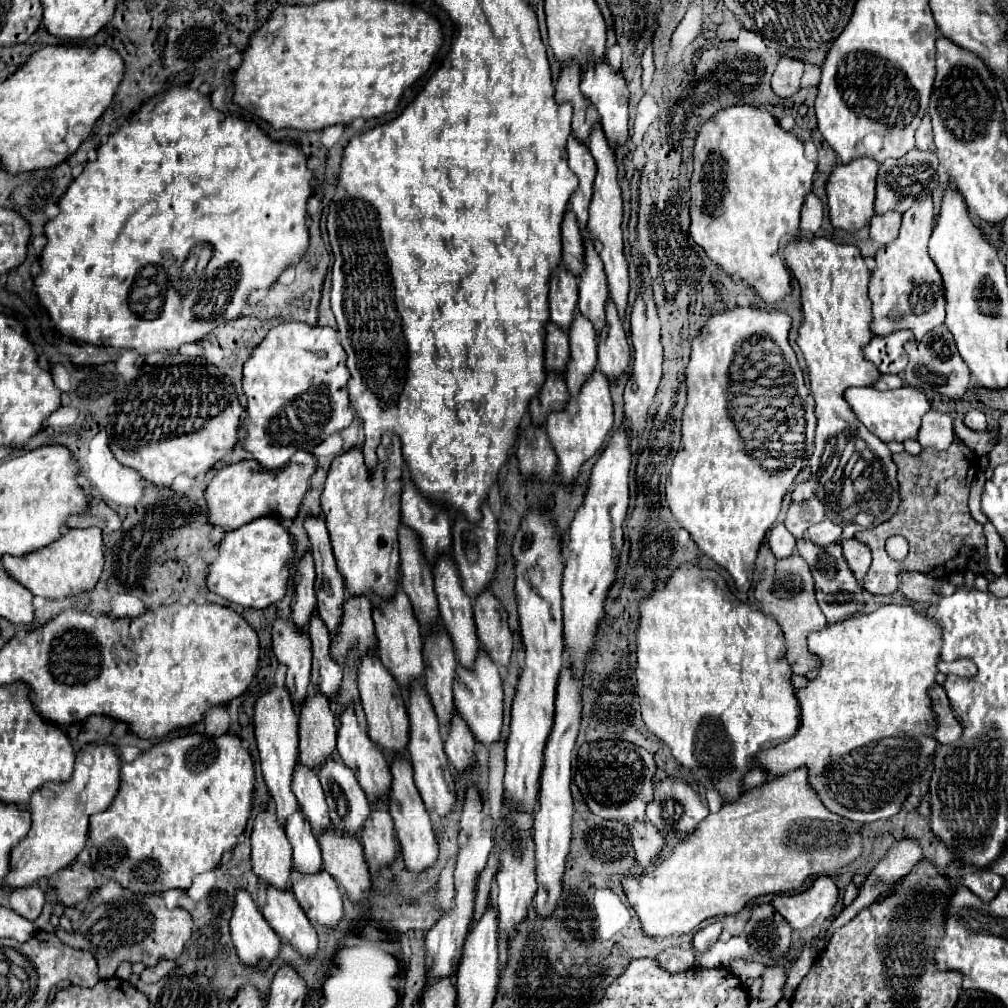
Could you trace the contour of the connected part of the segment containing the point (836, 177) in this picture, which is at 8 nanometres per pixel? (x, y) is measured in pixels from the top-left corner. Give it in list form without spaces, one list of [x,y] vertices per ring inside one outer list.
[[[858,157],[846,165],[840,163],[832,169],[826,181],[826,195],[828,195],[828,207],[830,207],[830,221],[834,227],[844,231],[858,231],[872,219],[876,173],[878,173],[878,163],[870,157]]]

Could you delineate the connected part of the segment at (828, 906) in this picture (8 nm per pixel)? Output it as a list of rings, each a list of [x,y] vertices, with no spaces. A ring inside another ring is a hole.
[[[826,875],[816,877],[816,881],[802,893],[780,895],[772,901],[774,909],[790,923],[794,931],[804,931],[806,927],[812,927],[820,919],[822,921],[830,919],[836,903],[838,887]]]

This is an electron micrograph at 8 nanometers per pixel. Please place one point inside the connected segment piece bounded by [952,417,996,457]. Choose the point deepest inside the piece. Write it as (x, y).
(980, 443)

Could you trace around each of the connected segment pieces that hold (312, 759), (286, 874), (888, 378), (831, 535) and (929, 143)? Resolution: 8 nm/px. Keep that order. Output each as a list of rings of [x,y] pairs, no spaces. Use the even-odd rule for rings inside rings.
[[[320,691],[302,701],[298,715],[298,761],[318,771],[318,765],[336,751],[336,717],[330,711],[330,701]]]
[[[272,809],[260,811],[252,827],[252,869],[260,881],[286,889],[292,871],[292,847]]]
[[[880,375],[880,379],[874,383],[876,389],[894,389],[894,387],[902,387],[902,379],[898,375]]]
[[[824,519],[812,527],[808,527],[808,537],[812,543],[820,545],[820,547],[826,547],[830,543],[836,543],[840,539],[840,533],[842,533],[842,527],[832,523],[830,519]]]
[[[924,115],[924,117],[922,117],[920,127],[916,129],[916,147],[918,147],[920,151],[932,151],[932,147],[934,147],[930,115]]]

